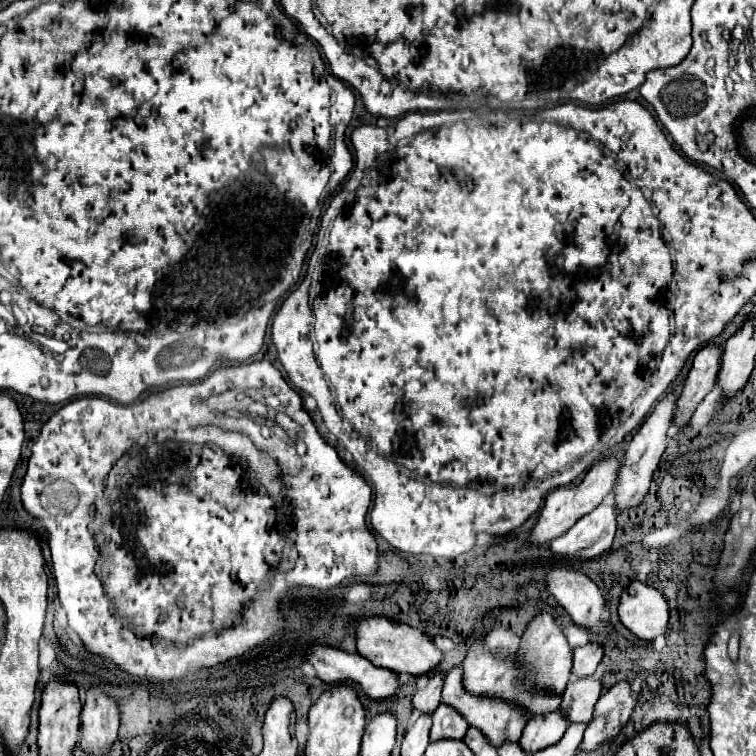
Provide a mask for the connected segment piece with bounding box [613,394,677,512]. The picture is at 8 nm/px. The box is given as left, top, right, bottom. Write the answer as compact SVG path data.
M667 394L653 410L653 414L645 420L645 424L641 424L641 428L637 430L637 434L631 438L627 450L625 450L625 458L621 462L621 468L617 472L617 484L613 488L613 496L615 496L615 510L623 512L623 510L631 510L635 506L639 506L643 502L643 498L649 492L649 484L653 480L653 472L657 470L659 458L665 452L665 444L669 438L669 428L673 422L673 412L675 412L675 400L677 394Z

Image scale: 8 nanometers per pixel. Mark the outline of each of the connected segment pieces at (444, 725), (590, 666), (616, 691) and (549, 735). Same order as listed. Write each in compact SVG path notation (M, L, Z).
M439 704L439 708L431 714L433 718L433 726L431 726L431 740L461 740L469 728L469 724L465 724L465 720L461 718L461 714L457 714L457 710Z
M589 642L581 648L575 648L573 650L573 676L577 678L589 678L595 674L599 662L603 658L603 648L595 642Z
M619 682L615 686L611 686L607 692L601 694L595 712L593 712L593 720L589 722L581 748L583 752L593 752L597 750L601 744L613 740L621 728L627 724L635 704L637 704L639 694L631 690L631 684L627 682Z
M555 710L547 716L535 716L533 720L527 722L523 734L521 734L521 740L519 740L519 746L525 750L525 752L537 752L541 748L547 748L551 746L553 742L559 742L561 736L565 734L569 722L565 720L565 716Z

